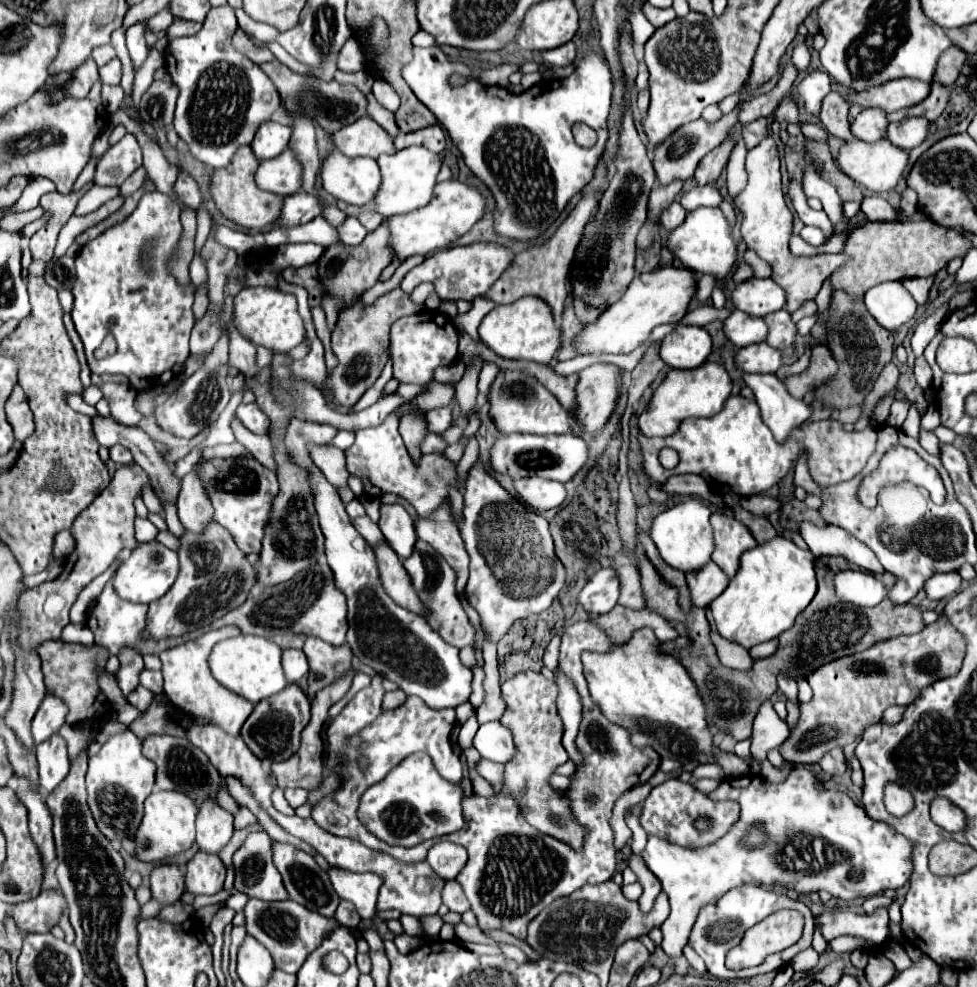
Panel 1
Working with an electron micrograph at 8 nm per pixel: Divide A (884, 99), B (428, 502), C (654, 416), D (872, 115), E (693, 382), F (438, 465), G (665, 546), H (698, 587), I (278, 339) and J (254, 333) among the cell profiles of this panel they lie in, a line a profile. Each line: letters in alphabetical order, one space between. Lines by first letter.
A
B F
C E
D
G
H
I J

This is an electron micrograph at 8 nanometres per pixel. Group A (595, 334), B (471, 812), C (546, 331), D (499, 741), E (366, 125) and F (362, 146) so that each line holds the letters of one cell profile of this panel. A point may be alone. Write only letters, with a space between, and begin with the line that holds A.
A
B
C
D
E F

